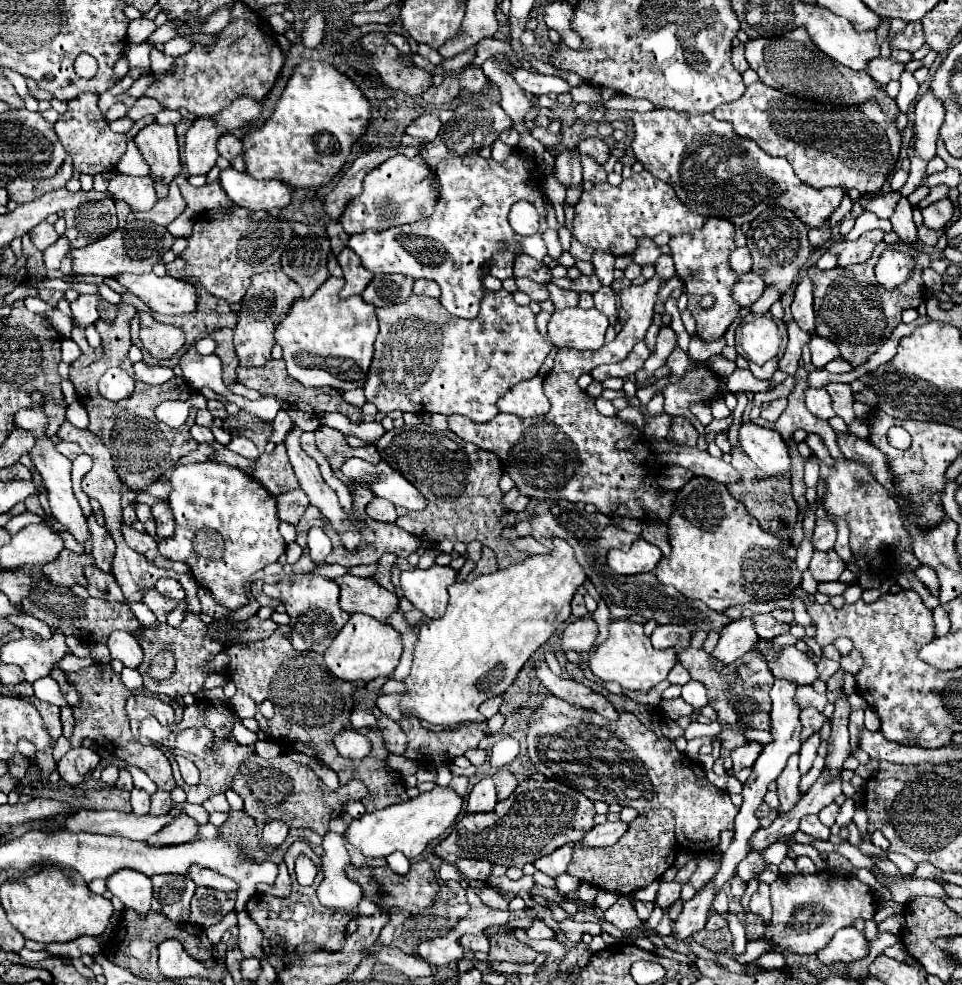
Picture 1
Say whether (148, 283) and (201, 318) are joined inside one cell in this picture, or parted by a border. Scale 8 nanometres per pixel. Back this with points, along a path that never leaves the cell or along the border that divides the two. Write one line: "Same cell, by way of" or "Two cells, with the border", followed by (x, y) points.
Two cells, with the border (132, 294), (140, 297), (152, 311), (164, 315), (176, 316), (197, 309)

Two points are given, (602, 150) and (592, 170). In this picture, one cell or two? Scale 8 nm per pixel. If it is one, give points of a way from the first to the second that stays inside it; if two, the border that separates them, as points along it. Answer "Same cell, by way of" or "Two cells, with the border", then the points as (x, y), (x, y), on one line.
Two cells, with the border (576, 150), (581, 150), (581, 152), (587, 154), (587, 156), (594, 157), (594, 159), (600, 165), (603, 165)

